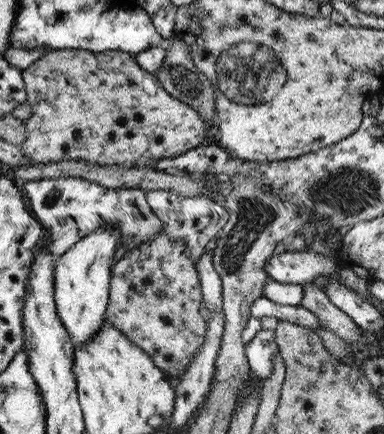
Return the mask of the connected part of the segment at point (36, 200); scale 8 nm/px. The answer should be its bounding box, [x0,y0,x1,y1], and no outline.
[21,177,163,260]

